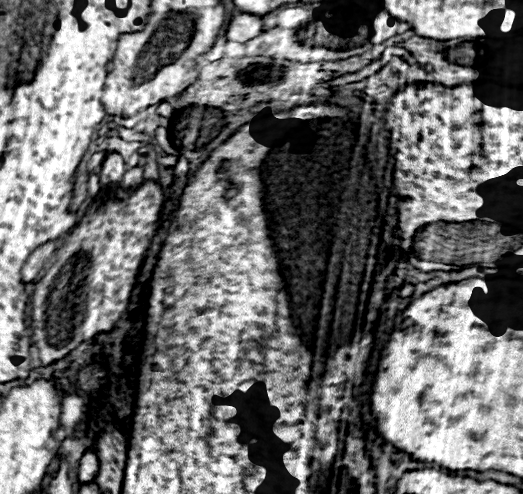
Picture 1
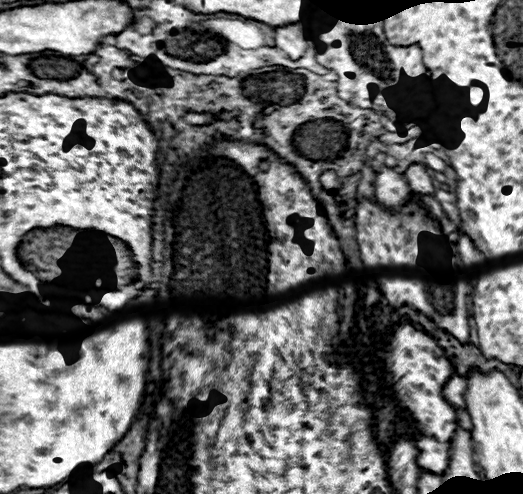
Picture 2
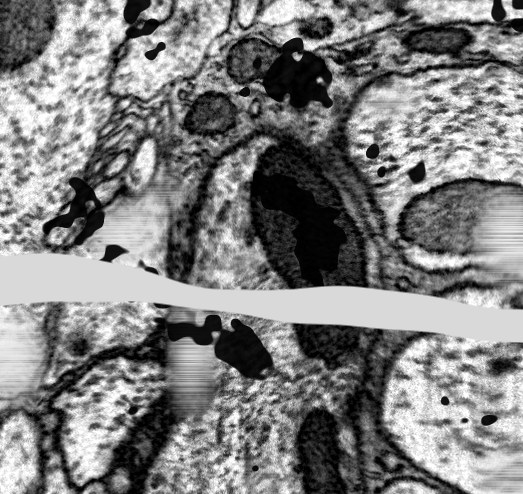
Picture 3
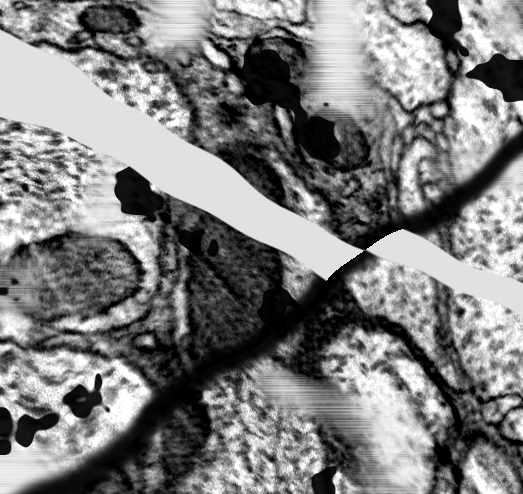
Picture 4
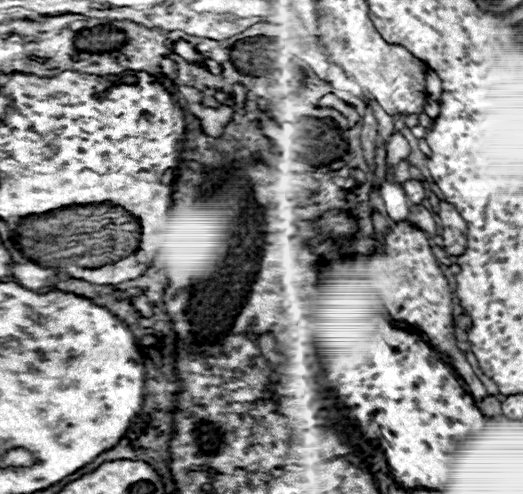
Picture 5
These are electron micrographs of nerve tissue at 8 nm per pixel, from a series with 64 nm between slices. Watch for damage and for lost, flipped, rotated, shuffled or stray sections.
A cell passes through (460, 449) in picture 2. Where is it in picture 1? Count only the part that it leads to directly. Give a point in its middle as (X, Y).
(61, 492)

